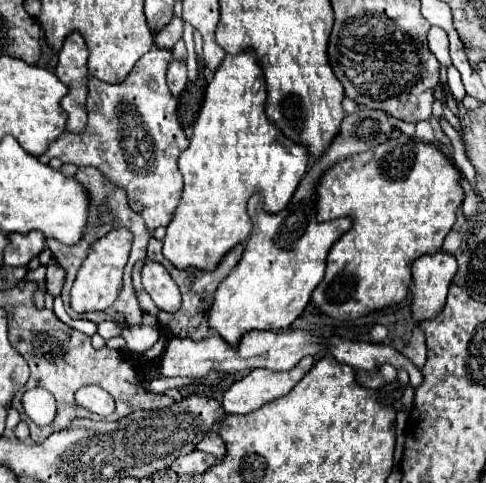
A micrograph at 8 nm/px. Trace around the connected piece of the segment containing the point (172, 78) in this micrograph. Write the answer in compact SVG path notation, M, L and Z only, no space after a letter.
M174 58L174 62L168 66L168 88L172 92L172 96L178 96L184 86L186 86L188 78L186 78L186 62Z

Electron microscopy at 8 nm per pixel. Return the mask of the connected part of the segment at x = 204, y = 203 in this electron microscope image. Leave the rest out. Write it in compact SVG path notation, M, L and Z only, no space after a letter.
M242 52L236 56L226 54L220 68L214 72L214 78L206 87L206 97L202 110L194 124L194 134L190 138L188 150L180 154L178 168L184 176L184 190L180 204L174 212L172 222L166 228L164 238L164 258L176 268L198 268L214 270L220 264L220 258L228 254L234 246L242 244L252 230L250 216L246 212L248 198L254 192L262 194L266 212L280 212L288 206L296 186L308 170L308 150L300 144L288 140L264 114L266 104L266 82L262 68L252 52Z

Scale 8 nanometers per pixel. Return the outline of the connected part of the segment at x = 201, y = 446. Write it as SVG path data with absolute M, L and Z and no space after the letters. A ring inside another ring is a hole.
M216 432L208 434L202 442L198 442L196 450L200 450L200 452L210 452L210 454L214 454L218 460L222 460L224 454L226 454L226 446L224 446L222 438L220 438Z

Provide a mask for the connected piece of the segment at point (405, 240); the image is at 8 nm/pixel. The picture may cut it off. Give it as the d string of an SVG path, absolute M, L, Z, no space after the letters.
M404 134L390 138L384 148L354 154L328 168L316 186L316 220L326 222L344 216L352 218L352 228L340 238L340 244L334 244L328 252L326 274L312 292L312 304L318 312L350 322L370 312L400 304L408 296L414 260L436 254L456 222L456 210L464 198L458 180L460 172L436 146L414 142Z

